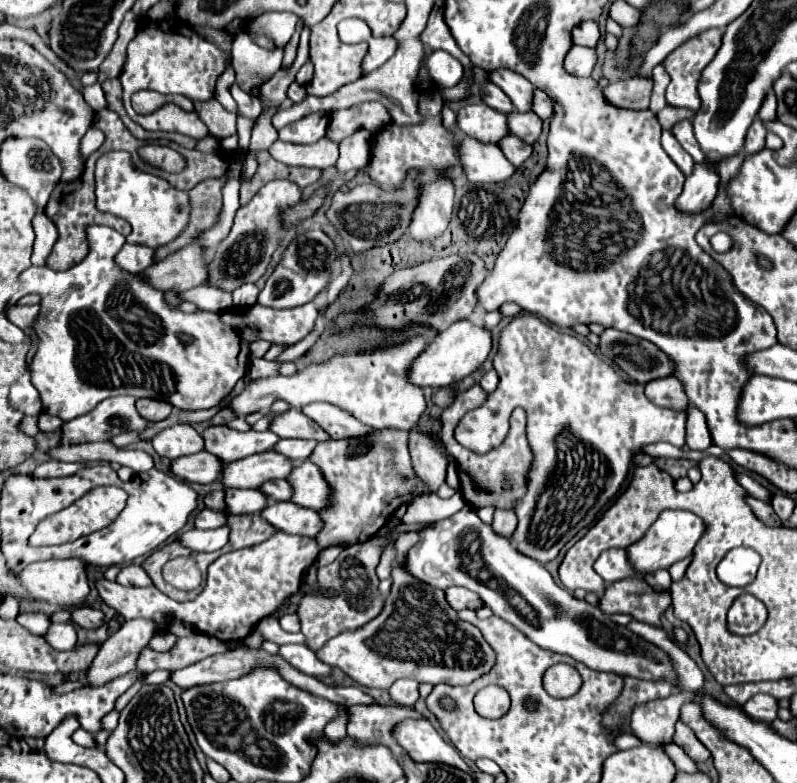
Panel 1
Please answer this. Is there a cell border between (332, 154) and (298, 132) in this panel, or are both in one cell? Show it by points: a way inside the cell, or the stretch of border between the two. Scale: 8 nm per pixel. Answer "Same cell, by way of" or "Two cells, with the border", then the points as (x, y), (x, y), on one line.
Two cells, with the border (278, 139), (282, 140), (283, 142), (305, 145), (314, 144), (315, 142), (321, 140), (321, 138), (325, 137)

